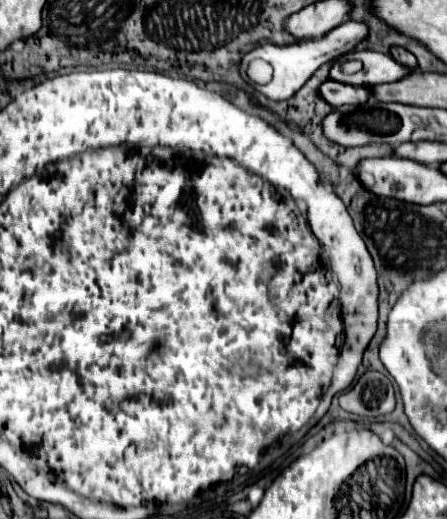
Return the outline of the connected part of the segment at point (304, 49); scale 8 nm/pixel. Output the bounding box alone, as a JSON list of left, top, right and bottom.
[239,21,367,101]

